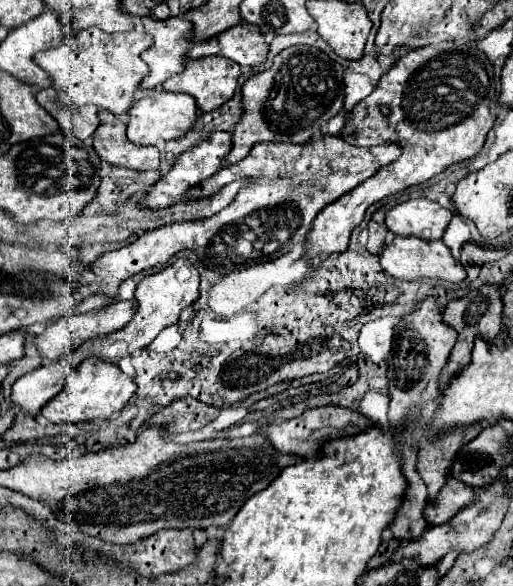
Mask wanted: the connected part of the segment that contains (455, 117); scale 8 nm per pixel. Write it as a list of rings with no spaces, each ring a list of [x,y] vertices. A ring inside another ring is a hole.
[[[452,40],[434,42],[424,48],[414,48],[414,50],[406,52],[380,78],[376,90],[354,106],[354,110],[348,116],[348,124],[344,126],[344,132],[340,132],[340,136],[346,142],[360,147],[372,147],[384,144],[384,142],[398,142],[404,152],[396,162],[380,168],[374,176],[370,176],[366,182],[362,182],[360,186],[356,186],[354,190],[350,190],[348,194],[338,198],[336,202],[328,204],[316,216],[316,220],[312,222],[312,230],[308,232],[308,246],[306,246],[306,256],[308,256],[310,266],[312,266],[312,258],[316,258],[320,254],[344,252],[348,248],[352,230],[362,222],[364,212],[374,202],[378,202],[390,194],[396,194],[408,186],[422,184],[422,182],[430,180],[432,176],[440,174],[450,164],[456,164],[456,162],[462,162],[462,160],[468,160],[468,158],[474,158],[476,154],[480,154],[480,150],[484,148],[484,142],[486,142],[486,134],[490,132],[490,128],[496,122],[496,116],[492,114],[490,104],[488,104],[490,102],[488,100],[488,80],[490,78],[492,78],[492,62],[486,58],[486,54],[482,50],[478,50],[478,46],[474,42],[452,42]],[[382,106],[390,108],[390,116],[382,116]]]

